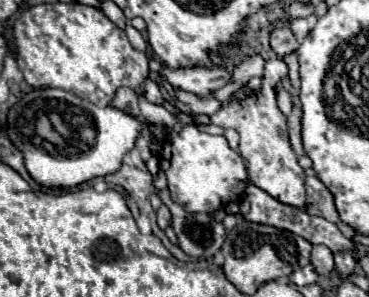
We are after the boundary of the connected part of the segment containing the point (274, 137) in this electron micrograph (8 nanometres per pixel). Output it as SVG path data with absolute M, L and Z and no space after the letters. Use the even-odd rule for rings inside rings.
M263 72L262 87L254 93L250 93L244 99L230 99L218 113L210 117L214 125L220 125L224 129L232 127L240 133L240 145L238 151L248 163L248 175L250 181L278 199L280 203L304 209L306 201L306 189L304 189L304 169L298 165L298 157L290 147L288 139L288 125L286 115L276 105L276 83L272 79L266 79Z

